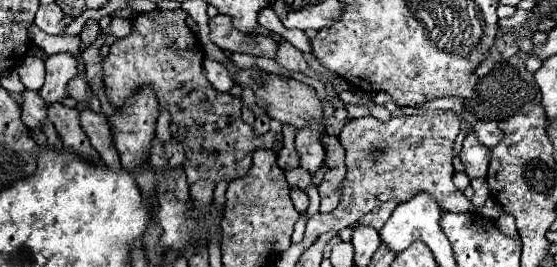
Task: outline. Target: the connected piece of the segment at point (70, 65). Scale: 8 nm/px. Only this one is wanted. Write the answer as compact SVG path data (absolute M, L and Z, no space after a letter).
M57 53L49 55L49 59L45 61L45 69L45 85L41 87L39 95L45 99L47 105L51 105L67 97L65 85L77 75L77 61L71 53Z

